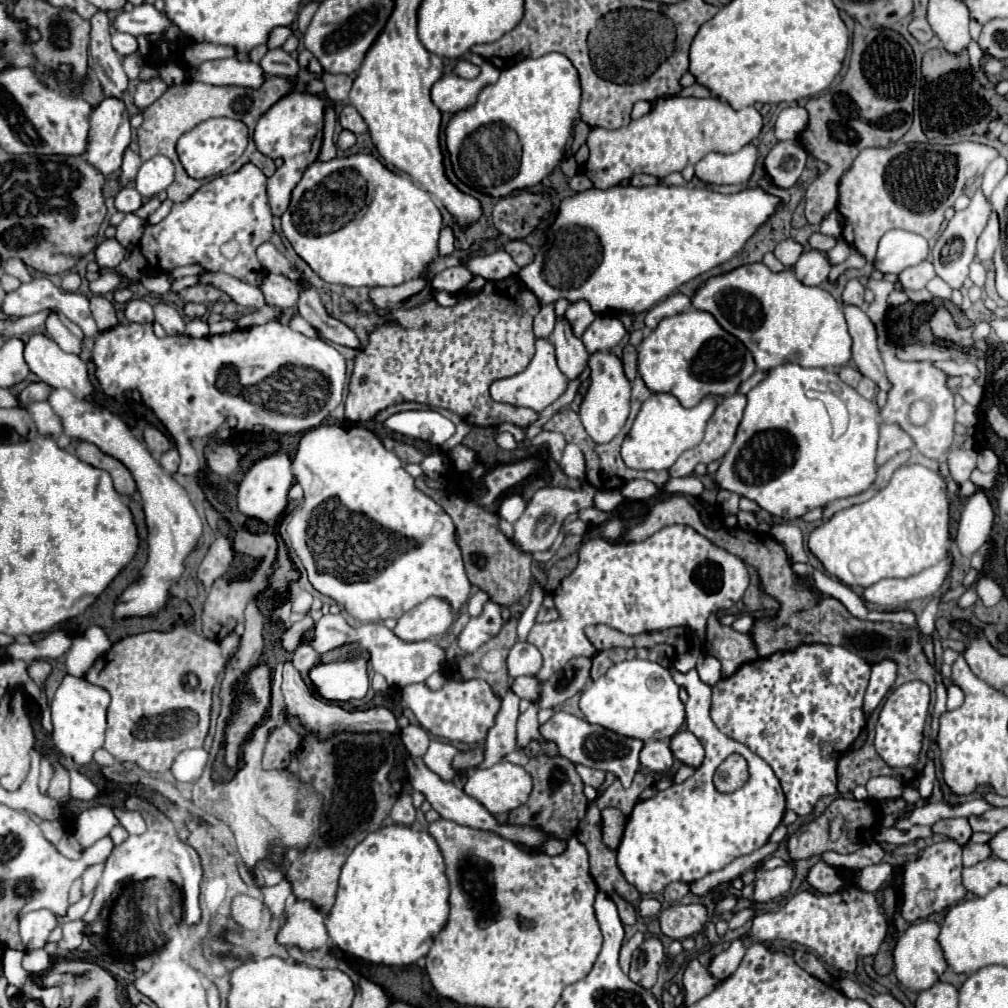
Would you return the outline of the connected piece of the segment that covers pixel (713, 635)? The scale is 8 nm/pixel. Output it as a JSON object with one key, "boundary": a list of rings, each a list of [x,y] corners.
{"boundary":[[[716,614],[708,618],[704,648],[708,656],[714,656],[720,660],[724,678],[728,678],[742,662],[752,662],[758,658],[750,636],[740,634],[730,626],[722,626]]]}

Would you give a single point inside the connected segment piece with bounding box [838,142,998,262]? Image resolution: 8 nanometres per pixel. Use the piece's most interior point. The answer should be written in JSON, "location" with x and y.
{"location":[910,186]}

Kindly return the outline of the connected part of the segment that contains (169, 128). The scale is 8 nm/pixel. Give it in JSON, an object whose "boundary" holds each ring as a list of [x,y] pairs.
{"boundary":[[[268,76],[262,84],[262,88],[238,88],[238,86],[210,86],[210,84],[202,84],[202,82],[194,82],[188,80],[184,84],[174,84],[168,86],[168,90],[154,102],[150,104],[150,108],[144,110],[144,124],[138,128],[138,144],[140,144],[140,158],[152,158],[156,154],[162,154],[166,158],[172,160],[174,168],[176,168],[176,178],[174,184],[170,184],[168,198],[174,202],[182,202],[188,196],[192,196],[198,188],[200,188],[200,180],[194,180],[186,174],[186,170],[182,168],[178,154],[176,154],[176,140],[190,128],[194,128],[196,124],[200,124],[202,120],[208,118],[216,118],[216,116],[228,116],[228,118],[236,118],[242,120],[250,132],[254,130],[258,118],[278,100],[282,98],[286,92],[290,90],[290,84],[286,78],[280,76]]]}

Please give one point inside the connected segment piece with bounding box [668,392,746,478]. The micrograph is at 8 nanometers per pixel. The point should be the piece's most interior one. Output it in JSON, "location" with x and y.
{"location":[721,428]}

